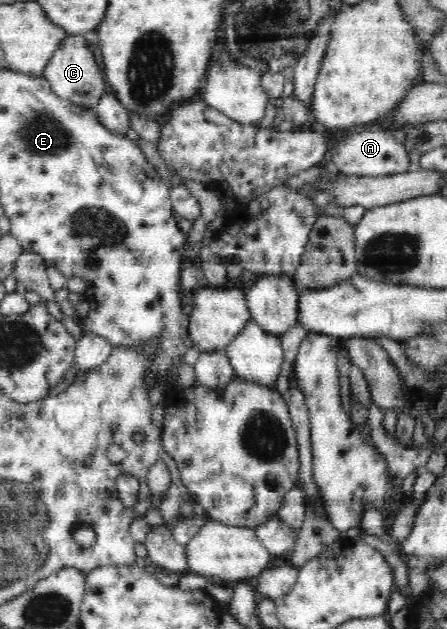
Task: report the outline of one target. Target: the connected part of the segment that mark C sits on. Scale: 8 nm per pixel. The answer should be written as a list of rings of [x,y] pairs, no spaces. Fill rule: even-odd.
[[[80,35],[68,36],[63,41],[60,49],[57,49],[52,59],[48,61],[43,77],[47,79],[56,96],[74,103],[77,107],[94,109],[101,97],[109,93],[104,87],[103,74],[96,64],[94,54],[86,45],[86,40]]]

